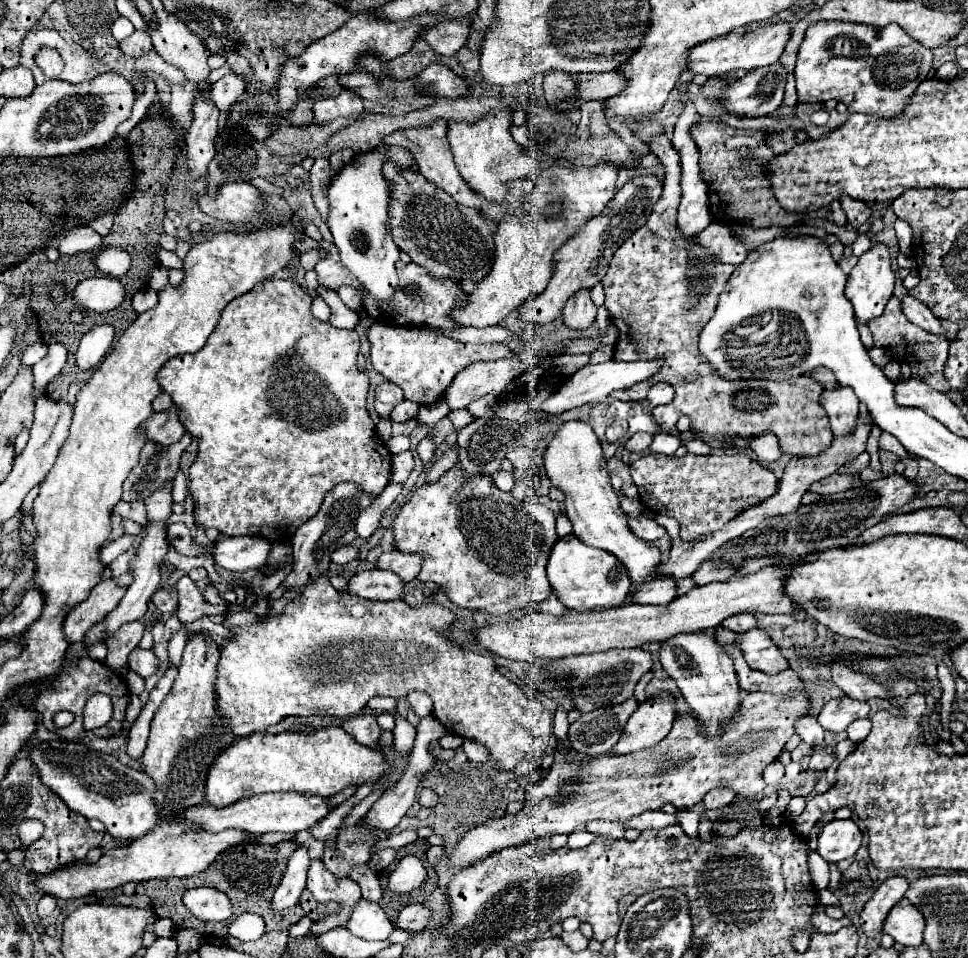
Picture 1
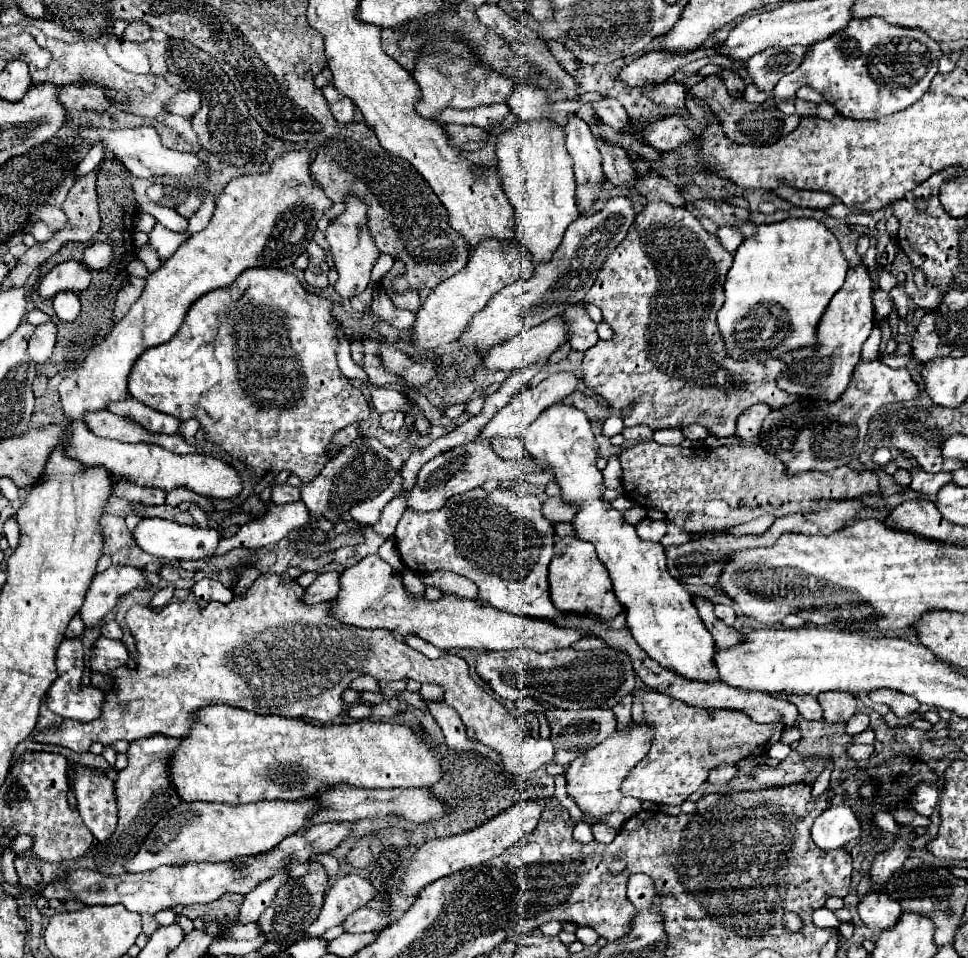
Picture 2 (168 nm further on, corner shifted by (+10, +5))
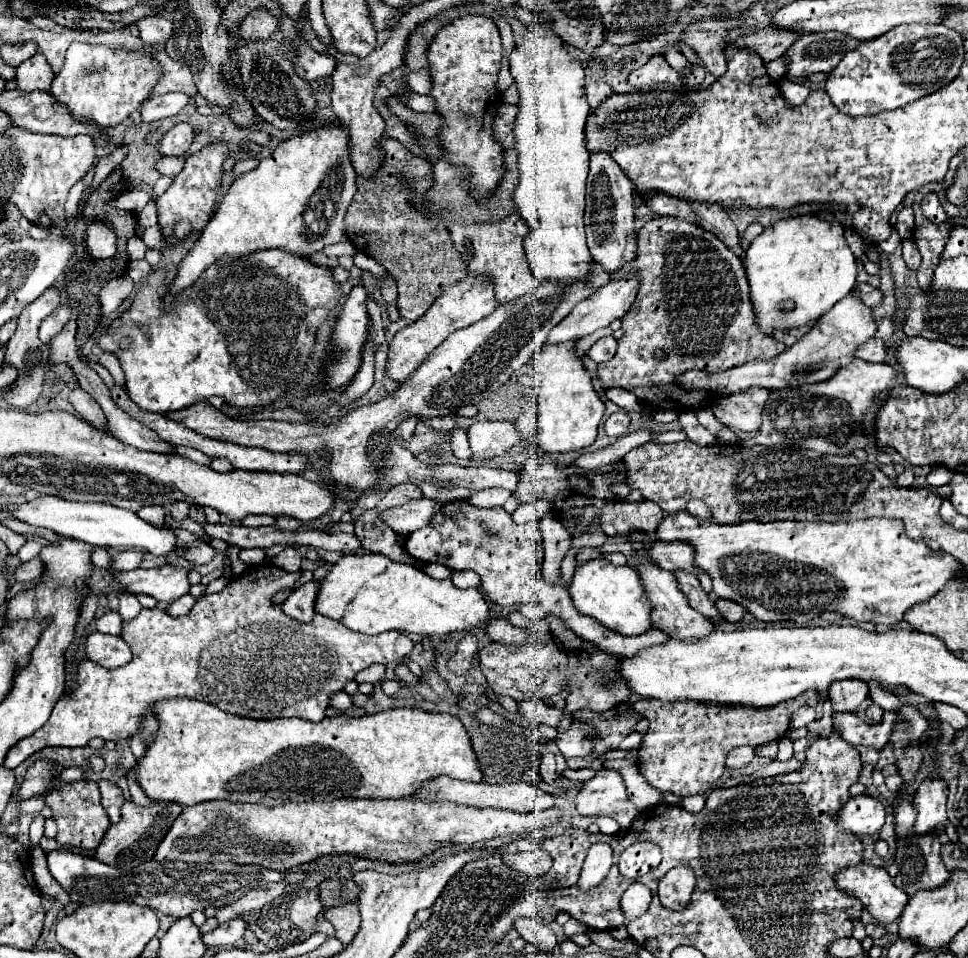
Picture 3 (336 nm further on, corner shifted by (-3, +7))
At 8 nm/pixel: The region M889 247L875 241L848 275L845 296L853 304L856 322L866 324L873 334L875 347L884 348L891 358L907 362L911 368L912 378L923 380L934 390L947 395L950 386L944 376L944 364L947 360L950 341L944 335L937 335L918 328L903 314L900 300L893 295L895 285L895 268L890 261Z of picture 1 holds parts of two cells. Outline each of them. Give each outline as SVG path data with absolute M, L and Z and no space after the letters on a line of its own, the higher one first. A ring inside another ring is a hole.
M874 240L870 249L859 257L856 266L848 275L844 293L849 302L853 304L856 322L870 325L871 320L882 316L886 304L894 296L895 268L890 261L889 249L887 245Z
M892 296L882 316L871 320L868 325L875 347L884 348L888 351L891 358L897 358L899 362L907 362L911 368L912 378L923 380L929 384L934 390L943 392L947 395L950 386L944 376L944 364L947 360L950 341L944 335L937 335L918 328L903 314L900 300L897 296Z

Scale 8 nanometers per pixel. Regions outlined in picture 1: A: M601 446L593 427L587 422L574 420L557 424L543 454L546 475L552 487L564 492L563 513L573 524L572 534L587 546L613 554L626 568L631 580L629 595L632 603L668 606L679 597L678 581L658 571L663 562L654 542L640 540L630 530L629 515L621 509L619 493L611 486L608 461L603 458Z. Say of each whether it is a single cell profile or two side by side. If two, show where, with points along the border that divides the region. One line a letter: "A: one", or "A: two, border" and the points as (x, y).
A: one

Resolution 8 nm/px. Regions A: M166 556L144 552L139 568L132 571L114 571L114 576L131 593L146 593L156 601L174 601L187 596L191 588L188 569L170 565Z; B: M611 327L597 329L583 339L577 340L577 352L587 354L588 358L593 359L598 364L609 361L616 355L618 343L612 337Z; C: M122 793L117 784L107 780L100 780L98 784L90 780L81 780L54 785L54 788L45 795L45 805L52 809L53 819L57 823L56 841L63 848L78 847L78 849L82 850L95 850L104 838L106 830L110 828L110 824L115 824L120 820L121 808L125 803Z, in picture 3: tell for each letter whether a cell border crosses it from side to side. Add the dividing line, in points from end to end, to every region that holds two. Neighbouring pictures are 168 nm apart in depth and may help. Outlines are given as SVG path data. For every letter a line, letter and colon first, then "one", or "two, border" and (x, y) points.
A: two, border (167, 563), (150, 568), (139, 568)
B: two, border (611, 336), (603, 336), (596, 340), (589, 347), (587, 353)
C: two, border (97, 784), (101, 806), (111, 823)

